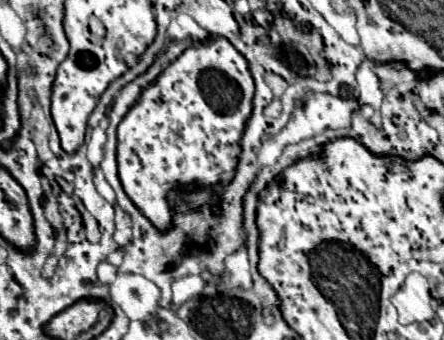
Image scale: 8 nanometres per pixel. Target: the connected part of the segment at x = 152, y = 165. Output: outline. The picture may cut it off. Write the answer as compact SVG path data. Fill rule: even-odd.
M213 37L187 47L155 79L155 85L143 89L117 127L117 165L125 193L157 229L165 231L171 225L167 195L175 185L207 187L217 181L229 181L235 175L239 139L253 109L253 95L255 85L247 61L225 37Z

